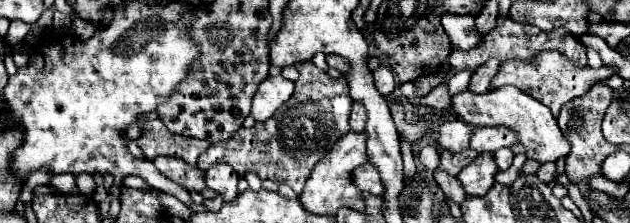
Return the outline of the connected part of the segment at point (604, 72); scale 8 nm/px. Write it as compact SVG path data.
M542 51L536 55L536 63L526 63L526 61L506 61L500 63L500 71L494 75L490 89L498 89L504 85L514 85L518 89L522 89L524 93L528 93L530 97L534 97L536 101L544 103L550 107L550 111L554 115L560 113L560 107L568 101L572 101L576 95L586 93L594 83L598 81L606 81L608 77L612 77L614 71L610 67L602 67L602 69L592 69L592 67L582 67L578 69L578 65L574 65L572 61L566 61L562 57L562 53L550 53L550 51Z

